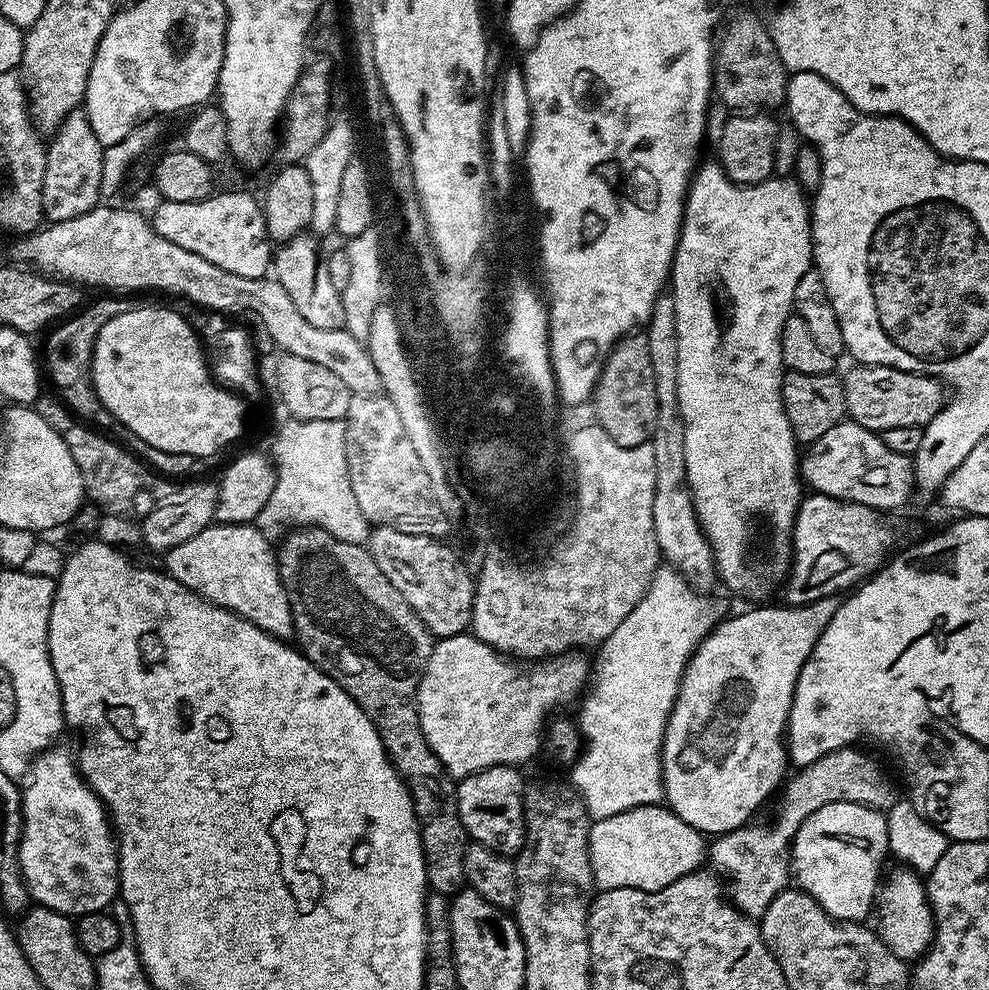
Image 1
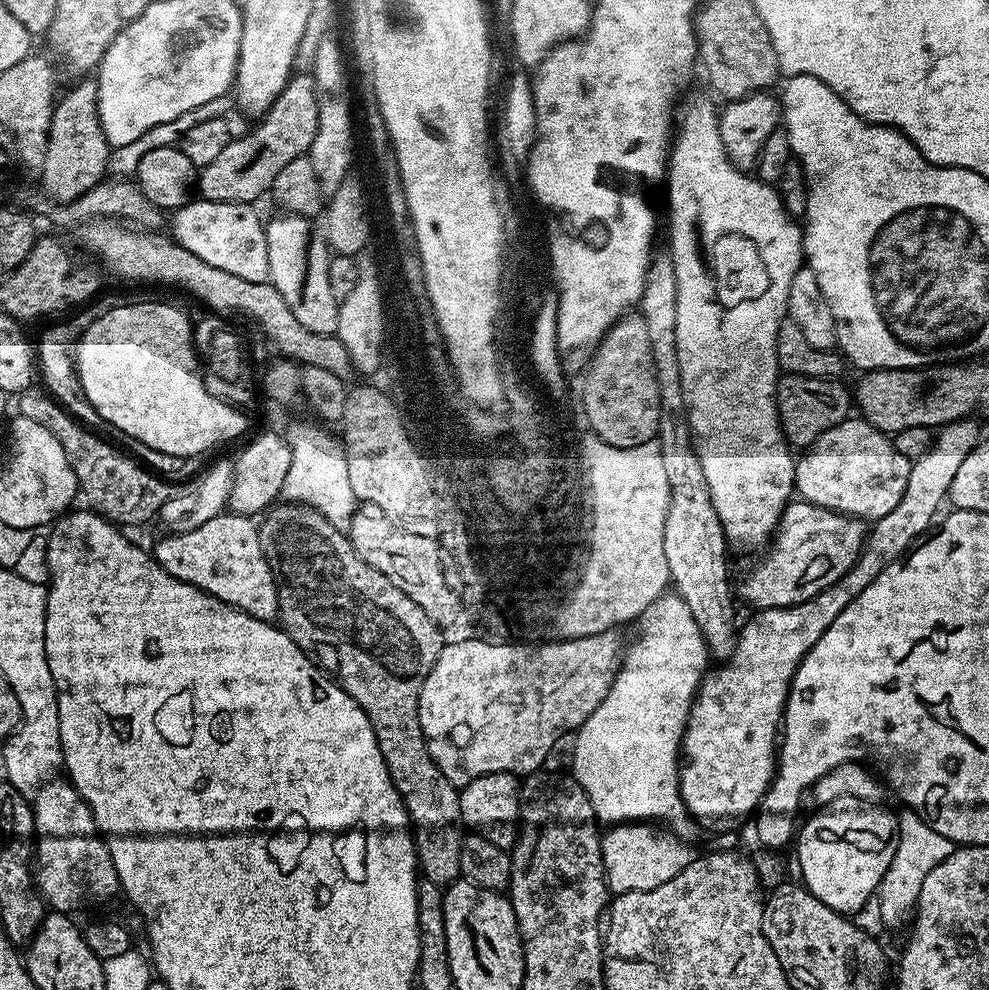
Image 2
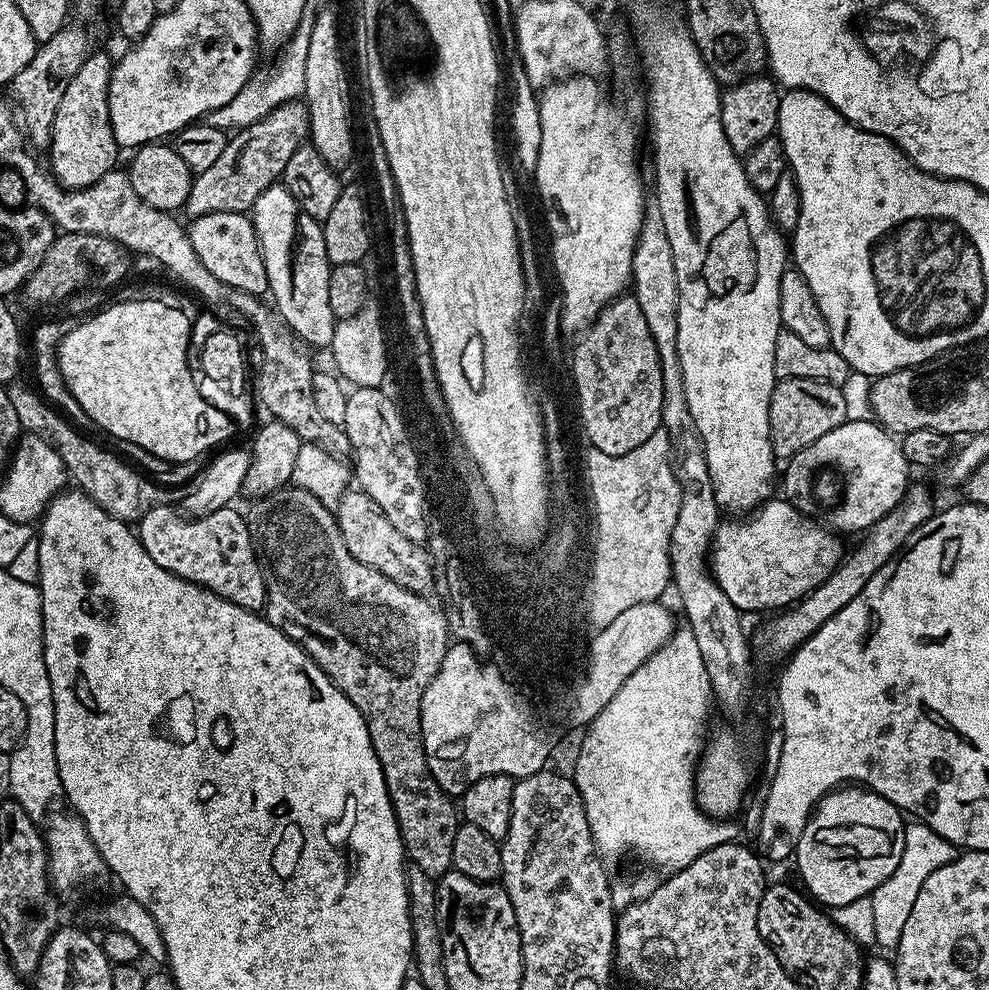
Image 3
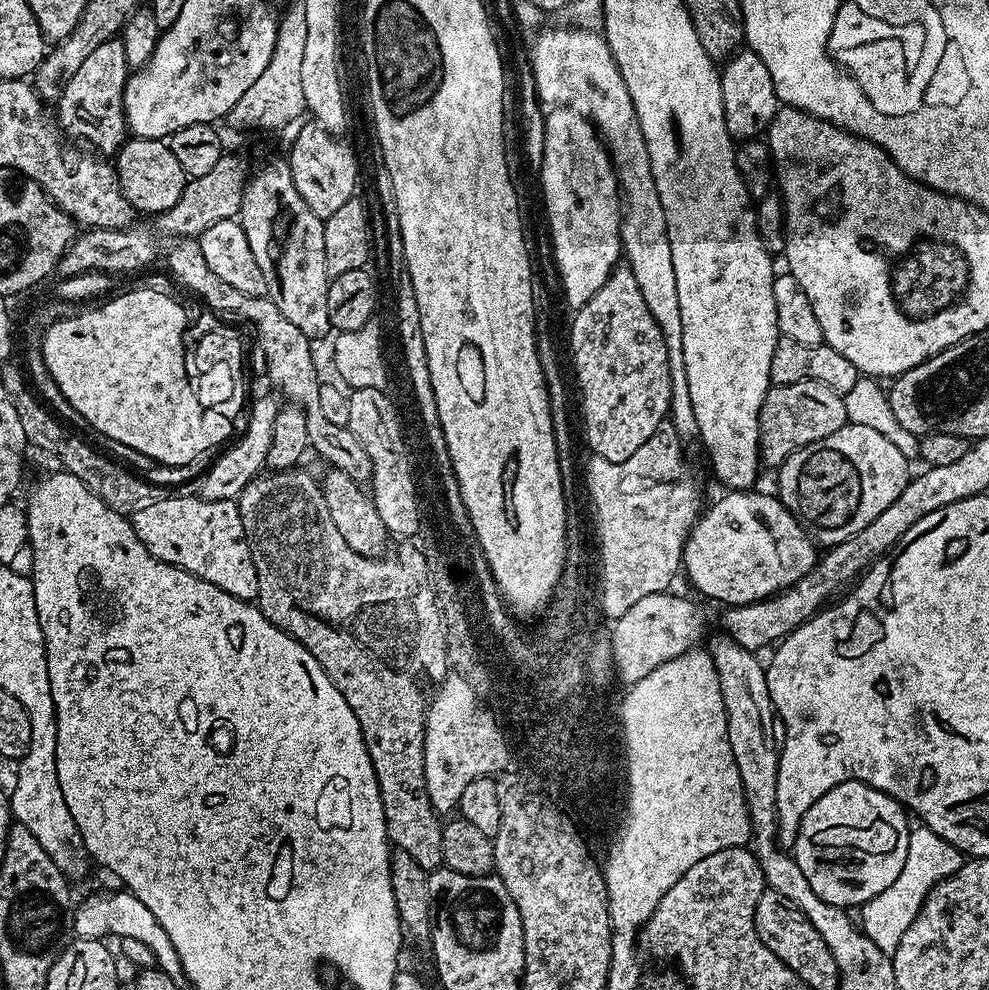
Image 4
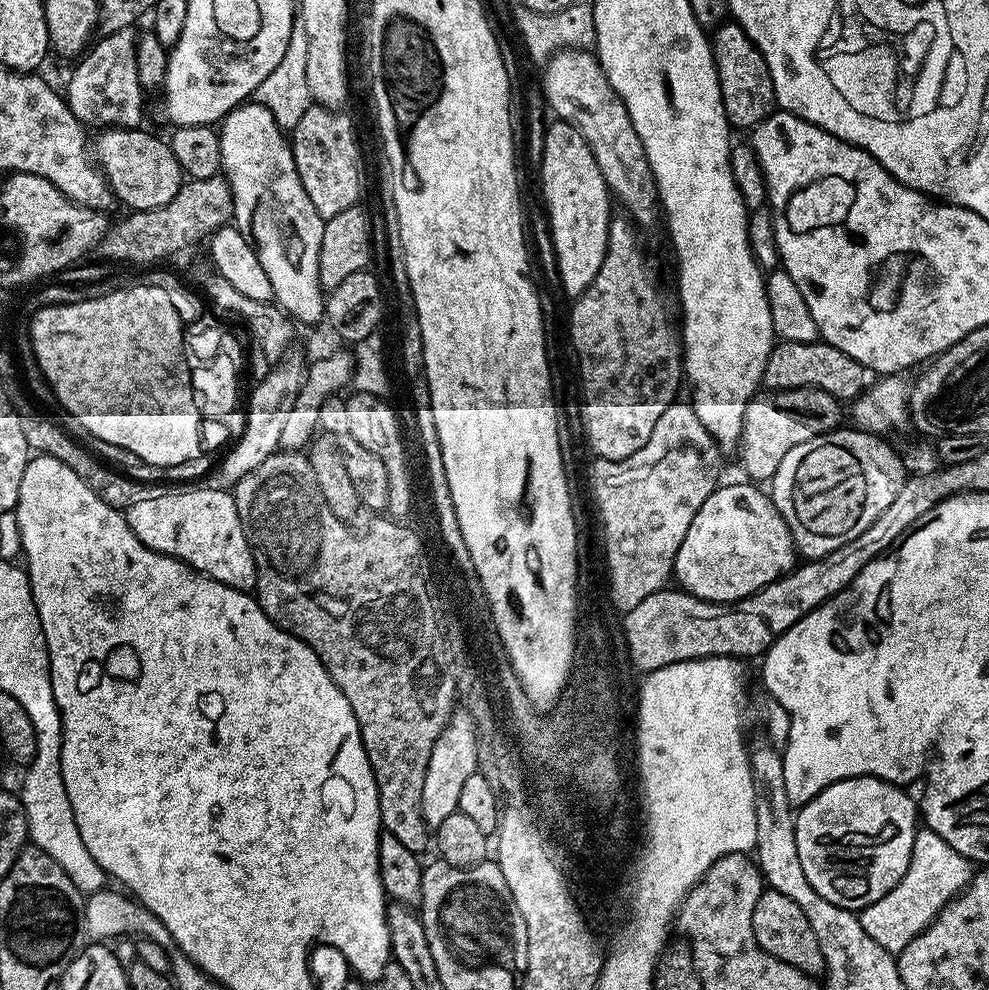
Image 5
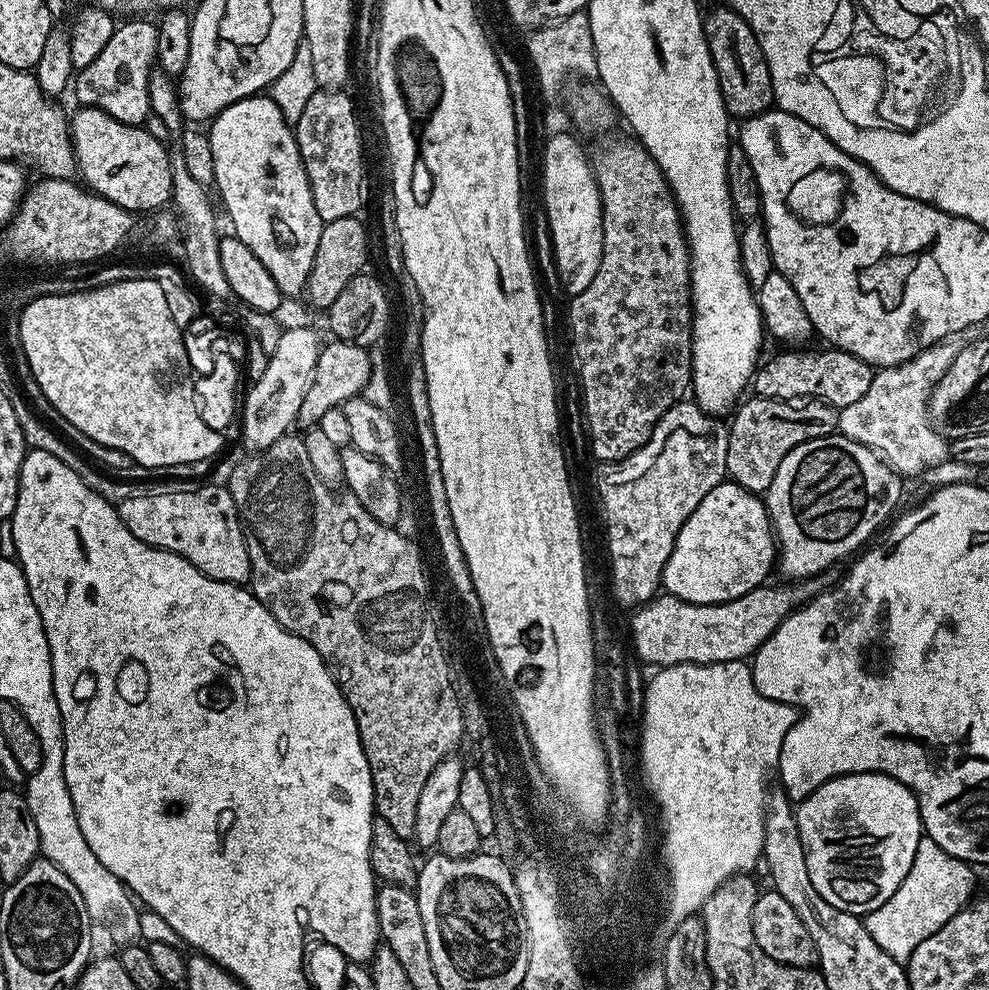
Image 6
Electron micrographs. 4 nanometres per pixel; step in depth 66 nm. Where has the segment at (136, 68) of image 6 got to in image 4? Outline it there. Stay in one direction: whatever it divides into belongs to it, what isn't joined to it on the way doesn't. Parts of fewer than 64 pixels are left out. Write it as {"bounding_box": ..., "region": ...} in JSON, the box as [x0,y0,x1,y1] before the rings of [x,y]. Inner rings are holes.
{"bounding_box":[54,38,130,158],"region":[[[119,38],[102,42],[98,50],[93,50],[74,70],[66,82],[64,93],[58,101],[54,116],[65,137],[85,140],[101,157],[112,158],[126,143],[129,135],[128,123],[124,117],[124,87],[128,81],[130,69],[126,62],[126,50]]]}

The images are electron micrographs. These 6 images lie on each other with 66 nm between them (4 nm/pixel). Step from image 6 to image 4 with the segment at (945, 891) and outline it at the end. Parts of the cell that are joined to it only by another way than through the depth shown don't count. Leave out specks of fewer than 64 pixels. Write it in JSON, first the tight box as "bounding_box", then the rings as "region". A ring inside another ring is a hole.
{"bounding_box":[858,826,965,952],"region":[[[923,826],[913,827],[908,834],[906,862],[902,862],[902,871],[898,873],[898,878],[894,878],[894,882],[890,882],[890,886],[886,886],[882,894],[870,898],[859,909],[858,924],[870,938],[870,942],[874,942],[874,946],[878,946],[878,950],[883,952],[896,952],[898,942],[902,942],[902,934],[906,934],[914,918],[918,918],[930,890],[938,882],[953,876],[963,866],[965,859],[963,852],[946,842],[946,838],[934,834],[934,830]]]}

